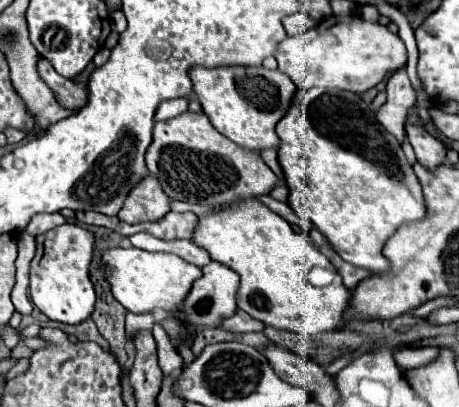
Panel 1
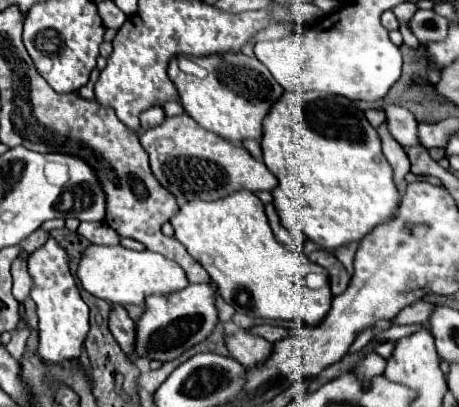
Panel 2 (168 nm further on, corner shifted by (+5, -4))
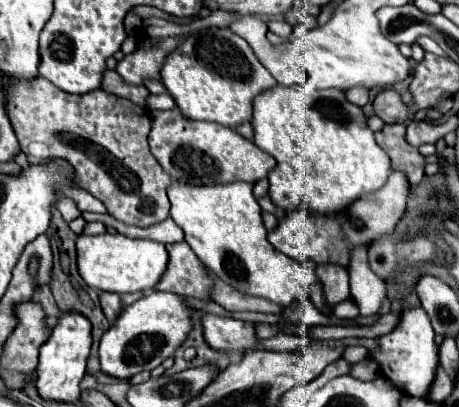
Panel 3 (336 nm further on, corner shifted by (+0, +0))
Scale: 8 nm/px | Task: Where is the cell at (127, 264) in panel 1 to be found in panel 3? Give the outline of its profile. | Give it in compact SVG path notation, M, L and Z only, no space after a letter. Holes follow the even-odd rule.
M99 234L77 238L77 266L79 274L87 286L101 292L129 294L129 292L145 292L157 286L161 276L165 274L169 264L169 252L165 244L153 240L133 240L123 234Z

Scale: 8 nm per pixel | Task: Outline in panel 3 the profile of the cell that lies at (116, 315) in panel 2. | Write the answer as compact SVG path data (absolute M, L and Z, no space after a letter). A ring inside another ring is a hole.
M101 292L99 296L101 296L101 308L103 308L107 320L109 320L109 322L115 322L115 318L119 318L119 314L121 314L121 310L123 310L119 294Z

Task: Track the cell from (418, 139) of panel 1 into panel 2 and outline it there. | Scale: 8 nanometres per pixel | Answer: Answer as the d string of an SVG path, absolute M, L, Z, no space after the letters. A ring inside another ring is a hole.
M386 104L384 112L386 112L388 132L392 134L392 138L402 146L416 146L418 144L416 118L406 108L396 106L396 104Z

